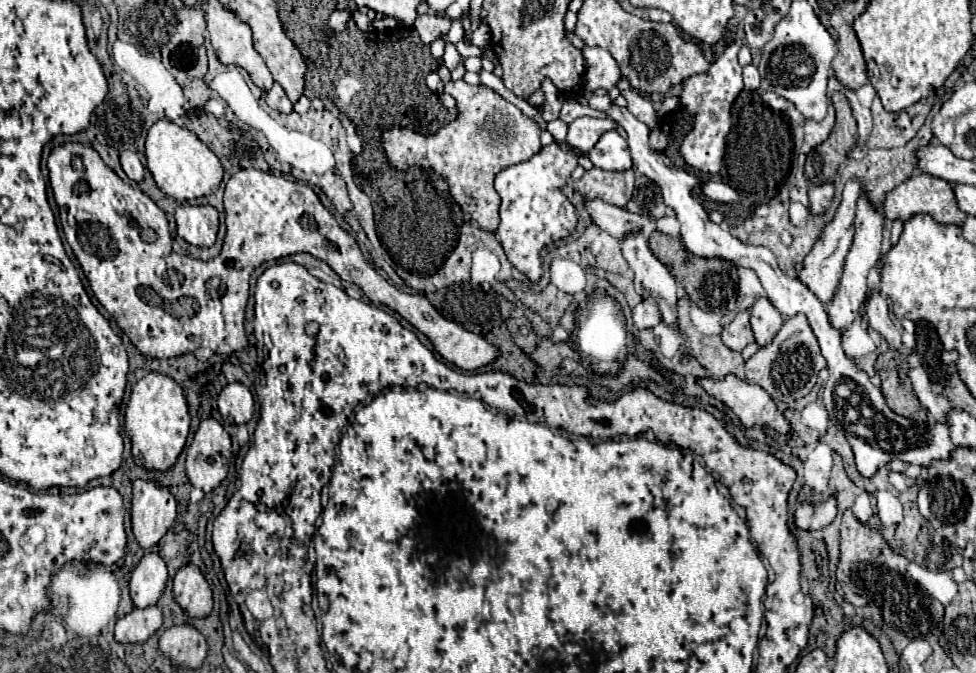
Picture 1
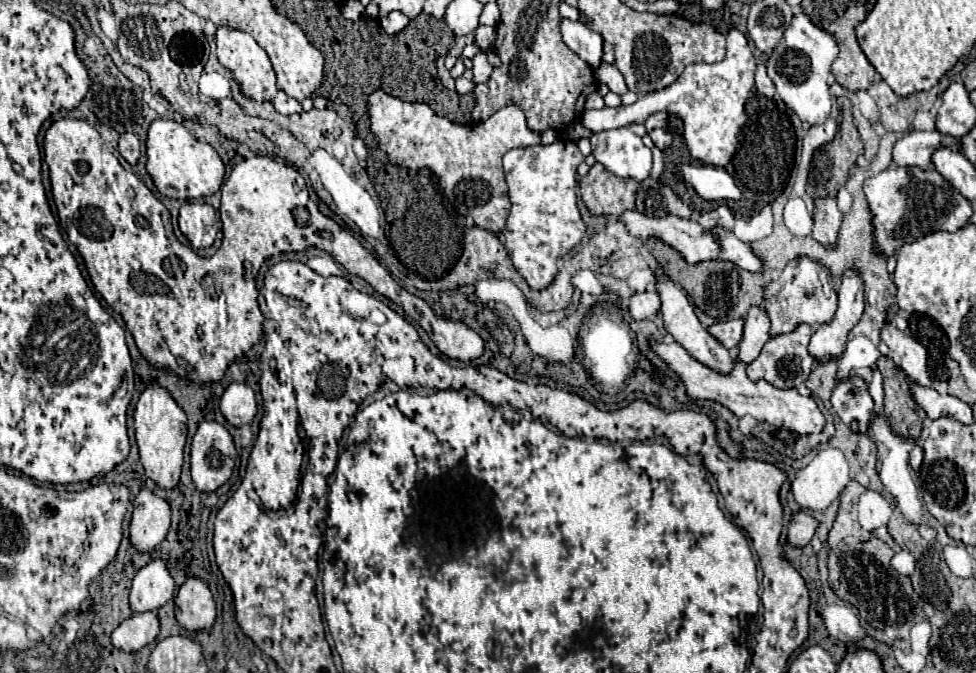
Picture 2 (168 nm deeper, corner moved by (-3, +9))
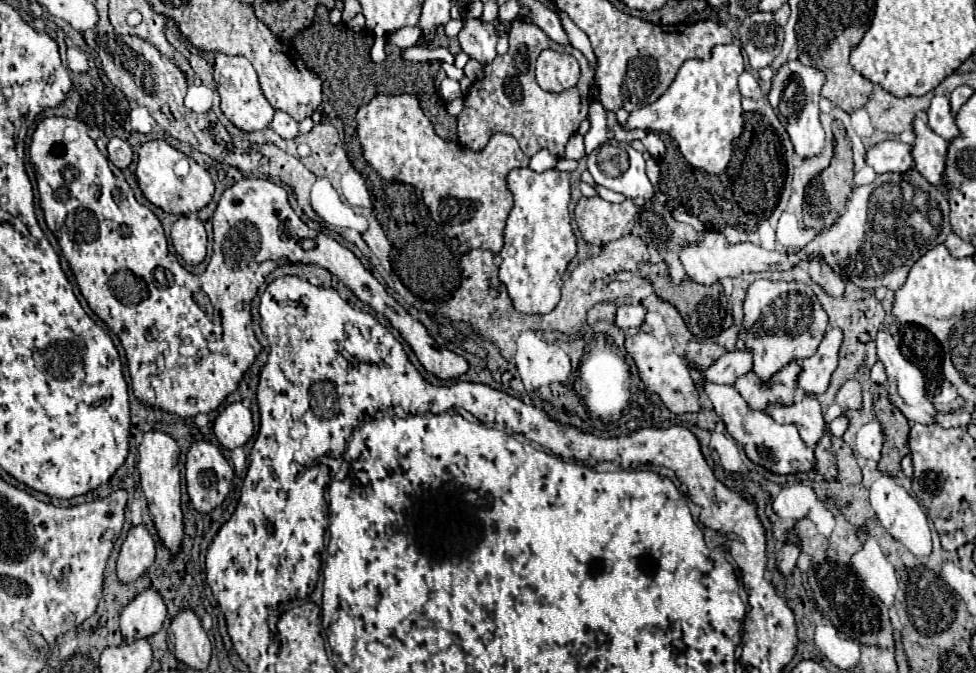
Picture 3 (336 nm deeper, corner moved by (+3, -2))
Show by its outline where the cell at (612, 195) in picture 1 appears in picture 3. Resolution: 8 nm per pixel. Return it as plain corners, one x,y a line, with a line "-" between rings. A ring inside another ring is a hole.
581,197
575,207
575,221
583,239
591,245
605,245
625,237
635,227
637,207
631,199
625,203
609,203
601,197

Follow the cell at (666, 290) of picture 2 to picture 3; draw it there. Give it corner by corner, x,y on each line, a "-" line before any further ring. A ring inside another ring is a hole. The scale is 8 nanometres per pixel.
707,383
707,387
703,387
703,391
709,397
715,413
725,423
727,433
739,445
743,445
747,457
753,463
765,467
767,471
771,471
775,475
793,475
793,473
815,471
813,451
801,441
799,431
797,431
795,425
779,425
767,413
751,411
747,407
747,403
741,399
741,395
733,387
719,387
715,383

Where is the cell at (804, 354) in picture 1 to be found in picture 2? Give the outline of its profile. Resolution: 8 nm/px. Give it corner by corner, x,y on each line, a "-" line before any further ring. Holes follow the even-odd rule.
799,324
793,332
789,334
779,334
773,336
765,342
761,354
747,364
747,376
751,380
767,380
769,384
773,384
775,388
797,388
801,382
805,382
815,366
815,358
809,354
807,346
809,346
809,338
811,338
813,330
809,324

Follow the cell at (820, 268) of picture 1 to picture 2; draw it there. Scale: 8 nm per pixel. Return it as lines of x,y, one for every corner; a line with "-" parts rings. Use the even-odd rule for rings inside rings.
801,256
791,260
779,278
765,288
765,308
771,318
771,336
791,332
797,324
815,324
833,318
837,310
837,292
833,288
833,276
821,262

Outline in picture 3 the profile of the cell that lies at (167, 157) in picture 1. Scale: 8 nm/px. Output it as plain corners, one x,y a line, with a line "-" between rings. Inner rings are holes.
147,141
139,149
139,163
137,163
137,183
147,201
155,207
161,207
165,213
173,215
189,215
203,209
213,197
213,181
209,173
197,165
191,157
183,155
181,151
173,149
167,141

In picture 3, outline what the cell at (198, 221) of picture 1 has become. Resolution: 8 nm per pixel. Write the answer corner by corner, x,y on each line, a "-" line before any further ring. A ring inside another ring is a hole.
197,215
179,217
171,227
171,241
185,263
199,265
205,259
207,233

